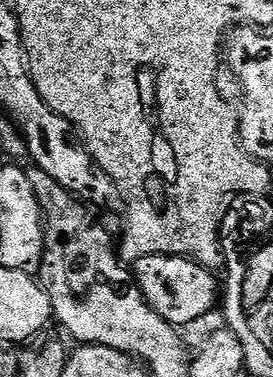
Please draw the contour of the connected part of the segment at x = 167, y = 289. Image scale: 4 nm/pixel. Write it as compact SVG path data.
M150 254L144 258L137 259L133 264L133 277L135 285L143 293L143 299L161 316L167 323L176 328L184 328L190 322L195 322L198 318L203 318L215 306L215 301L220 301L221 286L214 278L212 271L206 266L199 265L198 262L189 258L180 258L174 254Z

